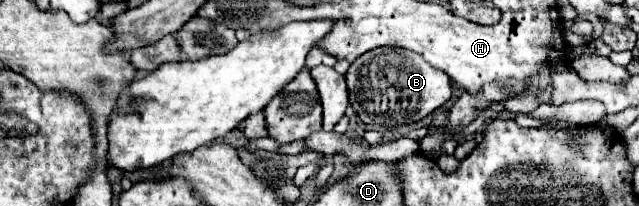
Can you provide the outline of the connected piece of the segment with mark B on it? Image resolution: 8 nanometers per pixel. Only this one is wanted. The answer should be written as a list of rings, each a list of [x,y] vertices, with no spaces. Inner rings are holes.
[[[376,48],[366,52],[350,64],[344,78],[348,84],[350,106],[364,124],[412,124],[426,118],[452,96],[452,82],[442,70],[432,68],[422,56],[400,48]]]

